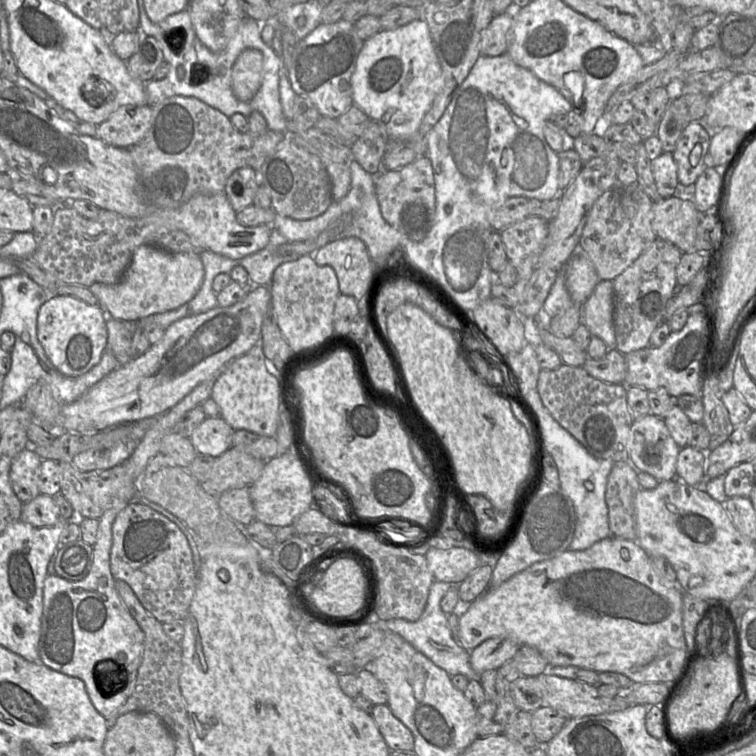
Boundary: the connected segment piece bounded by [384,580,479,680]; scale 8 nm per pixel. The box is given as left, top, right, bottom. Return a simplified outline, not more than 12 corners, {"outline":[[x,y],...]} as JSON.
{"outline":[[434,580],[419,620],[392,619],[399,634],[449,676],[479,680],[440,602],[451,584]]}

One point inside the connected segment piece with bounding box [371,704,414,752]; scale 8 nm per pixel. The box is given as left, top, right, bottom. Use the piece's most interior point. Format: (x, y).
(397, 736)

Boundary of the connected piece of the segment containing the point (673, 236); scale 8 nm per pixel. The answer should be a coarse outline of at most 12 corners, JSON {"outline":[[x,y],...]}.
{"outline":[[694,201],[653,202],[657,238],[694,251],[701,214]]}

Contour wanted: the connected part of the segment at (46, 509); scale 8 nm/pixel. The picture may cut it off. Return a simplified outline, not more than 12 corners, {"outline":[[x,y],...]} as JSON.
{"outline":[[52,496],[21,508],[20,520],[37,528],[63,518]]}

